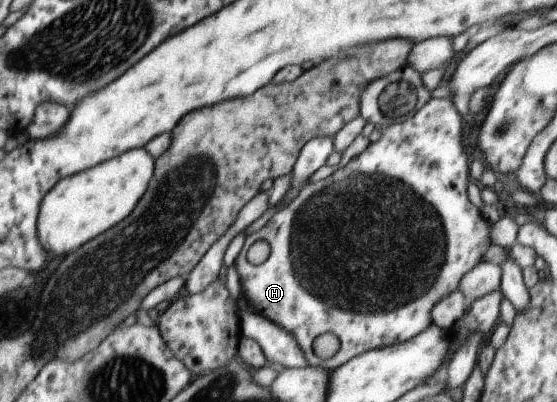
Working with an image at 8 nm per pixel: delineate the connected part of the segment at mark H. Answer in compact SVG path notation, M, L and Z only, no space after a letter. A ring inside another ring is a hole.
M431 97L428 102L413 112L410 118L400 120L384 127L381 130L381 137L377 142L368 145L360 155L362 158L372 158L372 154L378 154L376 158L380 160L400 160L396 162L396 170L414 170L414 172L394 172L394 174L384 174L384 172L374 172L374 174L354 174L344 182L332 182L330 186L322 188L323 181L307 183L300 194L297 194L285 207L282 207L268 222L264 228L258 232L250 234L245 238L244 246L237 256L235 265L240 275L241 288L246 294L248 304L254 308L254 313L261 317L268 318L290 332L294 336L300 350L304 353L308 364L313 367L335 368L348 364L355 356L363 355L365 352L395 345L396 343L406 343L407 340L414 339L420 332L424 332L431 326L430 311L432 307L442 300L444 296L452 294L458 289L458 284L463 280L463 276L474 266L479 266L482 254L486 252L492 242L490 242L490 226L486 220L480 218L478 208L468 200L466 196L466 186L468 186L468 154L462 144L462 118L456 112L455 103L451 99L439 99ZM258 240L265 240L270 245L270 254L267 260L259 265L253 265L246 259L248 248ZM330 332L340 338L340 350L336 356L328 360L320 360L312 352L312 342L316 336Z

